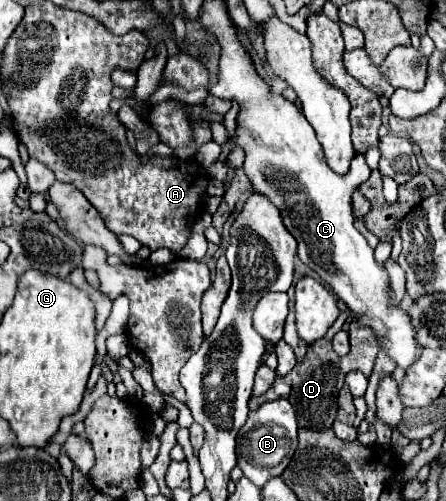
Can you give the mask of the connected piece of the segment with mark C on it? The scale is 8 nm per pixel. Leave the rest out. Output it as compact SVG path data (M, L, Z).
M235 27L233 41L227 41L231 45L219 43L219 79L209 93L219 99L237 101L239 105L233 143L245 151L243 171L251 181L253 191L265 195L281 211L287 231L299 245L299 259L309 265L353 313L365 313L361 323L371 327L381 347L399 367L407 369L421 353L421 347L415 341L415 329L401 307L389 305L389 275L385 267L375 263L373 249L355 229L351 211L353 189L371 175L365 157L357 155L351 163L351 171L343 177L331 171L325 163L321 143L305 115L283 95L273 93L257 75L253 59L247 49L243 49L237 33Z

